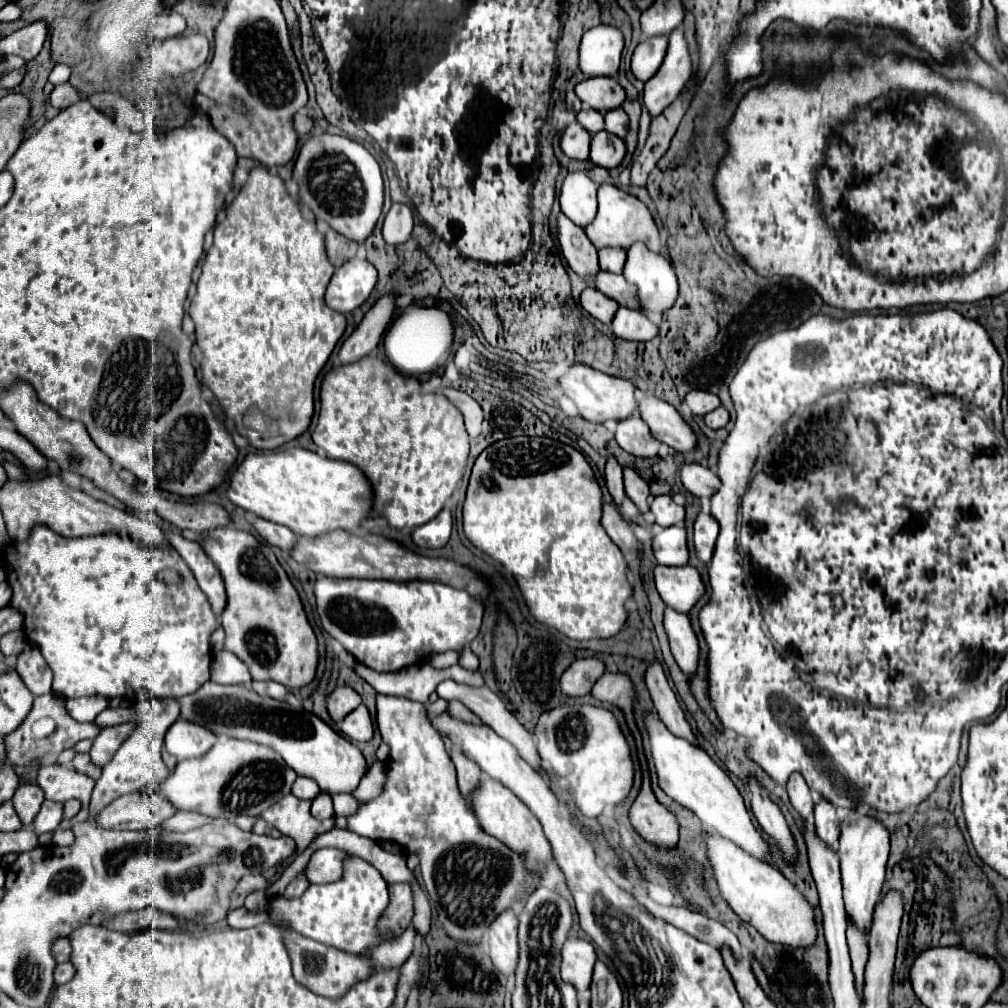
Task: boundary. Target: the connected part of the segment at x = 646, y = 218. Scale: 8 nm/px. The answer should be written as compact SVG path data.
M601 184L599 192L599 210L593 222L589 222L583 230L587 234L587 238L591 240L591 244L599 250L603 246L617 246L617 248L629 248L633 242L641 240L645 242L649 248L653 248L653 252L659 252L659 230L651 218L651 212L647 210L647 206L643 202L639 202L635 196L619 190L617 186L611 184Z

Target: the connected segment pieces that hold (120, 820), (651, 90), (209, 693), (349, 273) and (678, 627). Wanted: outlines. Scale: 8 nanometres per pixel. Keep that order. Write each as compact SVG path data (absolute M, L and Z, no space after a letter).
M137 792L111 802L93 818L93 822L105 830L147 830L159 826L173 814L175 808L169 808L165 800L157 800L157 796L141 796Z
M679 26L669 36L667 56L657 70L657 74L645 82L643 104L647 112L655 118L659 116L675 98L681 94L683 86L691 78L691 58L687 52L687 42L683 38L683 28Z
M205 682L197 692L181 696L181 718L205 726L215 736L229 736L235 740L249 740L273 748L297 776L313 778L321 790L353 792L367 770L365 758L355 744L337 734L321 718L311 712L295 710L287 702L257 694L251 686L223 686Z
M353 258L349 260L349 264L343 264L341 268L335 270L327 286L325 302L329 308L339 310L343 314L353 312L369 298L375 284L377 284L375 266L363 258Z
M667 606L665 614L663 614L663 626L669 636L669 644L671 644L675 662L679 664L679 668L685 674L693 674L695 666L697 666L697 658L699 658L699 642L691 628L689 616L675 612L673 608Z

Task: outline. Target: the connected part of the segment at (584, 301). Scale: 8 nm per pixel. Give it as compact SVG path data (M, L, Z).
M587 286L581 292L581 306L599 322L609 324L613 320L613 312L619 308L619 304L615 300L609 300L605 294L597 292L595 288Z

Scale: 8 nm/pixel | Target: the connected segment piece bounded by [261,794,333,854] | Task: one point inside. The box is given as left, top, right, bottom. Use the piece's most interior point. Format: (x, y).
(291, 816)

